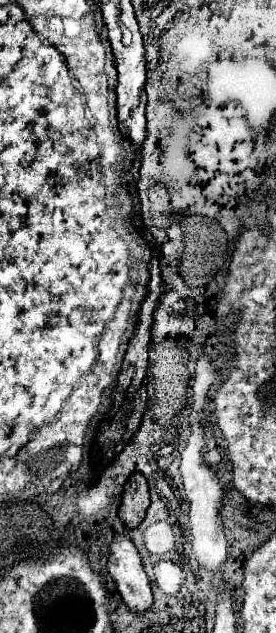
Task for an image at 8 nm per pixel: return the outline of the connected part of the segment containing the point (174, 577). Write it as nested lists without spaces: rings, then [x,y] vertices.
[[[159,561],[155,567],[153,567],[153,575],[155,575],[155,583],[157,587],[167,593],[167,595],[175,595],[183,581],[185,581],[185,573],[179,565],[171,563],[171,561]]]

